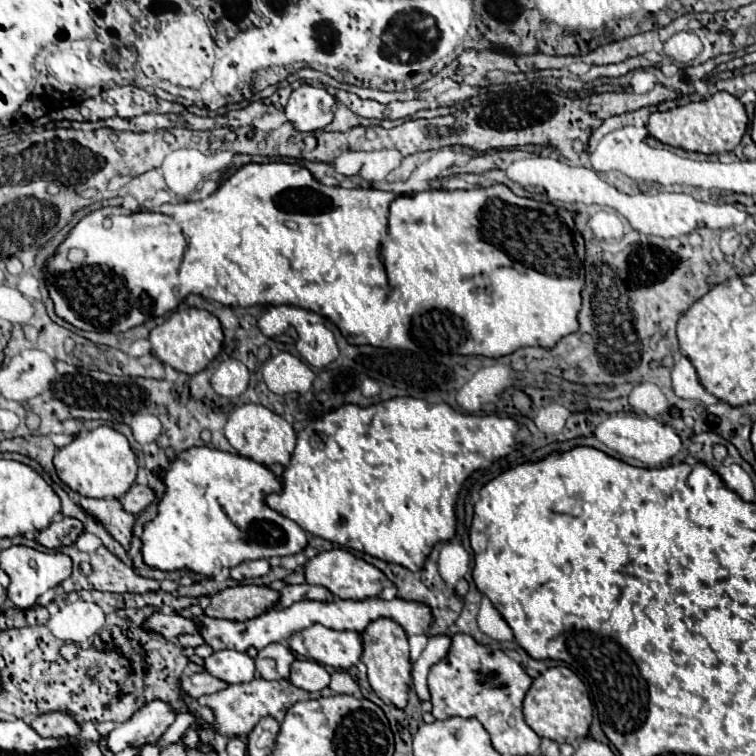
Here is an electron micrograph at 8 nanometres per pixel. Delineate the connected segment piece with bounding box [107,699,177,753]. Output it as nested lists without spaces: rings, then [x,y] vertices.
[[[153,699],[141,705],[129,721],[119,723],[109,733],[107,743],[113,753],[119,753],[131,745],[143,747],[147,743],[155,743],[175,721],[175,717],[177,711],[171,703],[165,703],[163,699]]]

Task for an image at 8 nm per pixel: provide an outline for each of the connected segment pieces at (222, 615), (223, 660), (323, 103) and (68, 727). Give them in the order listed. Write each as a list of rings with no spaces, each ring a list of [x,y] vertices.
[[[237,585],[237,587],[229,587],[225,591],[219,591],[215,595],[209,597],[209,605],[203,609],[203,613],[207,617],[217,617],[217,619],[233,619],[233,621],[247,621],[253,617],[259,617],[261,613],[265,613],[269,607],[273,607],[273,603],[279,599],[279,593],[263,587],[263,585]]]
[[[215,651],[205,659],[205,671],[225,683],[249,683],[255,679],[255,661],[247,653],[239,651]]]
[[[307,83],[293,89],[285,105],[285,115],[297,131],[317,131],[327,127],[333,119],[333,111],[335,97],[325,89],[311,87]]]
[[[49,711],[37,715],[29,725],[43,737],[77,737],[81,733],[81,725],[67,711]]]

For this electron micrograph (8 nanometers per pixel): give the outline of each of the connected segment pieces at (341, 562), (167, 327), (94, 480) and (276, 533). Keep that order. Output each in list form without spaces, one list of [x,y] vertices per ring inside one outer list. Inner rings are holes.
[[[331,549],[331,551],[319,553],[313,559],[309,559],[305,565],[305,581],[309,585],[327,587],[339,599],[353,599],[353,601],[377,597],[385,589],[385,575],[377,567],[369,565],[361,557],[355,557],[353,553],[345,549]]]
[[[193,307],[173,311],[161,325],[151,329],[149,333],[151,351],[155,353],[155,357],[161,359],[161,363],[171,365],[175,371],[191,375],[203,371],[215,359],[215,355],[221,351],[221,341],[223,331],[219,319],[205,309],[193,309]]]
[[[101,425],[93,431],[81,431],[73,437],[73,441],[57,451],[53,457],[55,471],[59,479],[77,491],[83,497],[105,499],[105,497],[121,497],[129,491],[137,475],[137,455],[129,447],[125,435],[115,431],[109,425]]]
[[[191,447],[177,453],[167,467],[153,469],[155,475],[163,475],[165,493],[159,499],[157,515],[145,523],[141,533],[143,561],[151,569],[161,571],[193,571],[197,575],[215,577],[221,569],[231,569],[241,561],[269,559],[273,555],[285,557],[299,553],[307,545],[305,531],[291,519],[279,515],[265,505],[265,495],[279,493],[279,479],[261,463],[255,463],[237,453],[225,453],[213,447]]]

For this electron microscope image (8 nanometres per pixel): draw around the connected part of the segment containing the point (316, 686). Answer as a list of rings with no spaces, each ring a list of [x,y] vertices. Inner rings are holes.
[[[297,659],[291,665],[291,677],[289,681],[305,691],[321,691],[323,687],[329,687],[331,675],[327,673],[327,669],[311,659]]]

